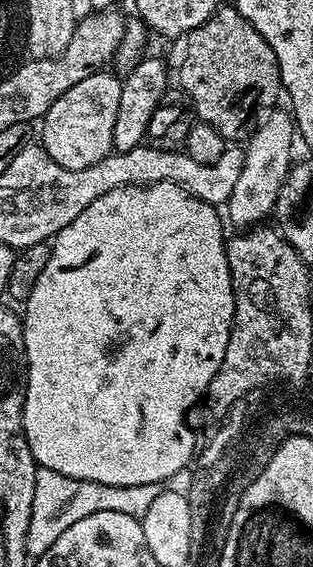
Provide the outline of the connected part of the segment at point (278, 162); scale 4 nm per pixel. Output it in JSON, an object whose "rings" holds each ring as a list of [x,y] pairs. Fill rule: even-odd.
{"rings":[[[274,108],[258,121],[255,129],[250,133],[243,149],[243,172],[239,172],[239,180],[235,180],[235,188],[231,188],[231,196],[227,203],[229,218],[237,228],[253,228],[266,217],[272,215],[279,188],[291,169],[295,155],[289,149],[295,142],[295,123],[293,115],[288,109]]]}

